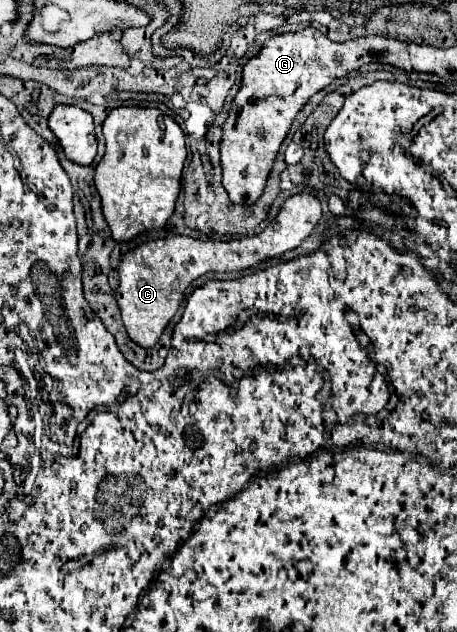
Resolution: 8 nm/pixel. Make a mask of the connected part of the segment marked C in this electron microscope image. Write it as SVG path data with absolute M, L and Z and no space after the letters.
M299 192L289 196L281 204L277 218L271 220L263 232L247 238L203 242L191 236L167 234L159 240L141 242L137 248L121 256L117 268L119 286L115 290L115 298L129 338L143 348L151 348L177 312L183 300L183 292L191 286L193 280L201 278L207 272L239 272L267 258L281 256L283 252L297 248L307 236L311 236L319 218L321 204L317 196L309 192Z

